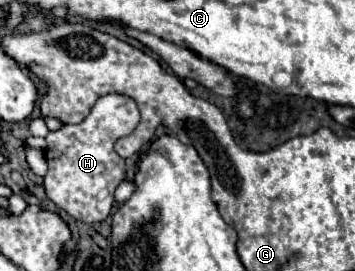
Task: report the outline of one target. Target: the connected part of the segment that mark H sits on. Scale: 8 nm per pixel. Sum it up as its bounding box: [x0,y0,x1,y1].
[45,93,139,225]

